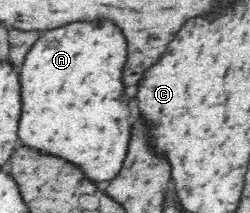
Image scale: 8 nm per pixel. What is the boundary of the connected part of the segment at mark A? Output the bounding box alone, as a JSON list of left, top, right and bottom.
[18,25,131,183]

